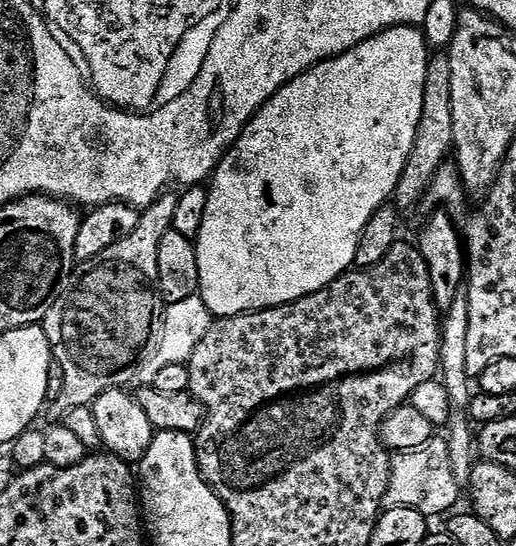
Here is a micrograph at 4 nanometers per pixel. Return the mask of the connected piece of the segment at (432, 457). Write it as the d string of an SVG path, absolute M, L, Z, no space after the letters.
M434 436L420 450L403 451L393 455L391 484L384 497L384 506L387 509L410 507L424 517L434 518L453 511L460 494L462 496L462 486L454 476L449 444L445 437Z

